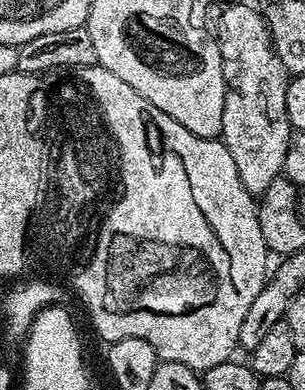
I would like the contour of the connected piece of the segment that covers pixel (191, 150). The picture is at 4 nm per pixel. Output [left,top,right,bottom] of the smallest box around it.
[17,65,267,373]

